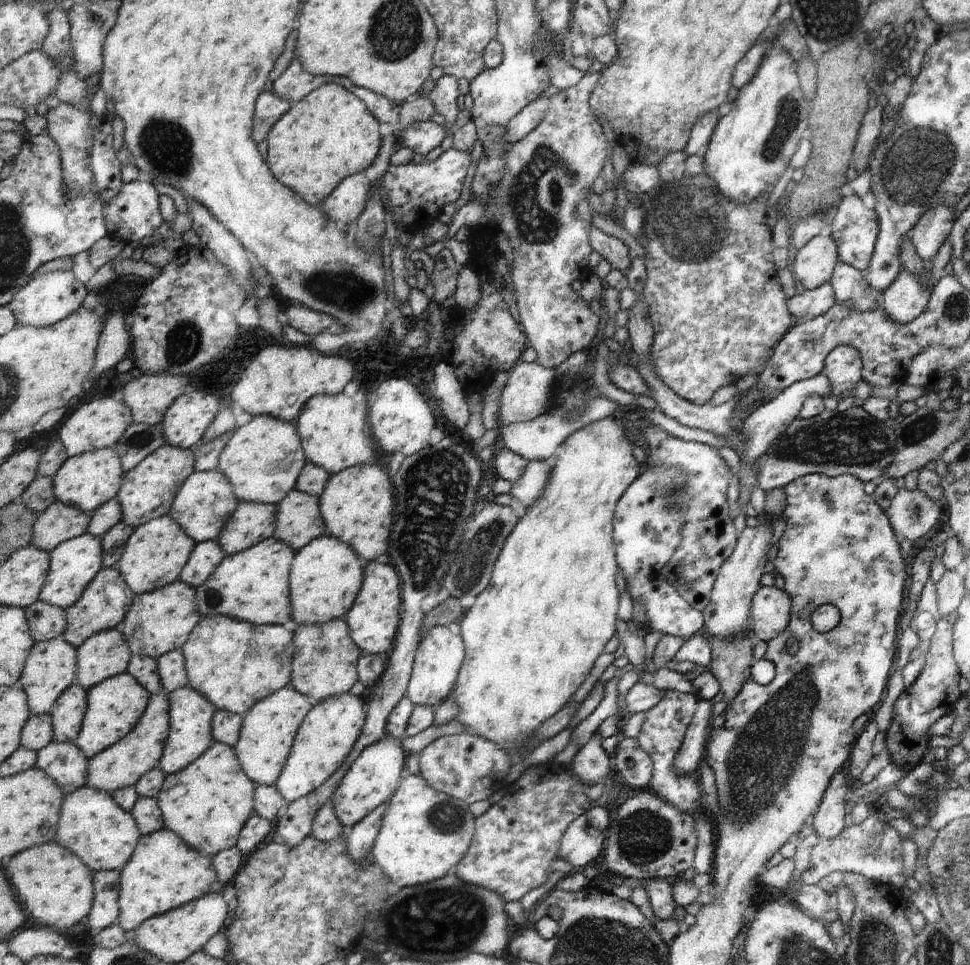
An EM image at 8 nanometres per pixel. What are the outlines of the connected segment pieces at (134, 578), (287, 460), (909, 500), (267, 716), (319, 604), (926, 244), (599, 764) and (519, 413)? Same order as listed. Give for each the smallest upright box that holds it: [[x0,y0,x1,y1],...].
[[117,514,196,595],[220,415,308,505],[887,488,941,540],[235,684,318,785],[290,534,364,625],[907,205,954,265],[571,732,612,784],[499,361,555,424]]

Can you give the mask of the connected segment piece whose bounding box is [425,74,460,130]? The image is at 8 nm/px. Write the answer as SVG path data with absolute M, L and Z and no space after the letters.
M445 74L436 81L434 89L429 94L425 94L431 98L431 102L435 104L436 113L443 116L450 130L457 124L460 114L459 104L457 104L457 98L459 98L457 79L457 76Z

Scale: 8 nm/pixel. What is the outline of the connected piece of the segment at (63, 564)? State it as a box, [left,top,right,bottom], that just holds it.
[40,532,104,609]

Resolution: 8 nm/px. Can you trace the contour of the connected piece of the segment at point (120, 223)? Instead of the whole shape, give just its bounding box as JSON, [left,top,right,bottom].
[105,180,166,244]

